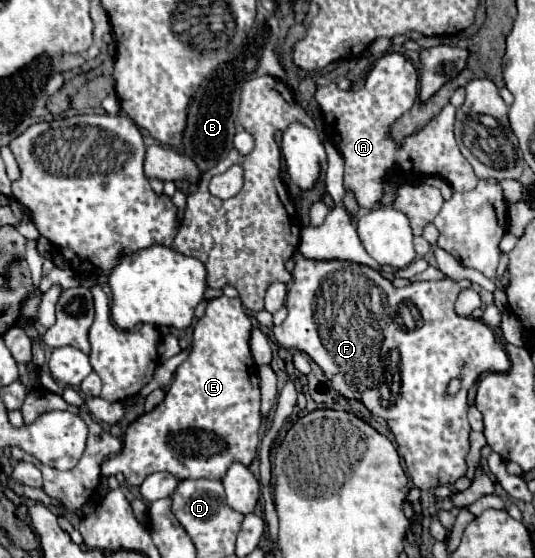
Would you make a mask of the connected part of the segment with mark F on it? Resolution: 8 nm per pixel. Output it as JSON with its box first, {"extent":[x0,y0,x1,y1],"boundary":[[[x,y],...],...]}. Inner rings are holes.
{"extent":[273,251,511,489],"boundary":[[[295,251],[293,257],[293,281],[285,301],[289,313],[279,327],[273,327],[279,345],[307,353],[343,397],[363,401],[371,413],[381,415],[389,423],[407,471],[419,489],[431,489],[437,483],[453,485],[467,471],[465,455],[469,451],[471,431],[467,421],[467,391],[481,373],[503,373],[511,367],[491,327],[481,319],[455,313],[455,299],[463,287],[471,287],[471,281],[443,277],[439,281],[415,281],[395,289],[389,279],[367,265],[339,259],[305,259],[301,251]],[[453,377],[461,377],[463,383],[457,395],[447,395],[447,385]]]}

